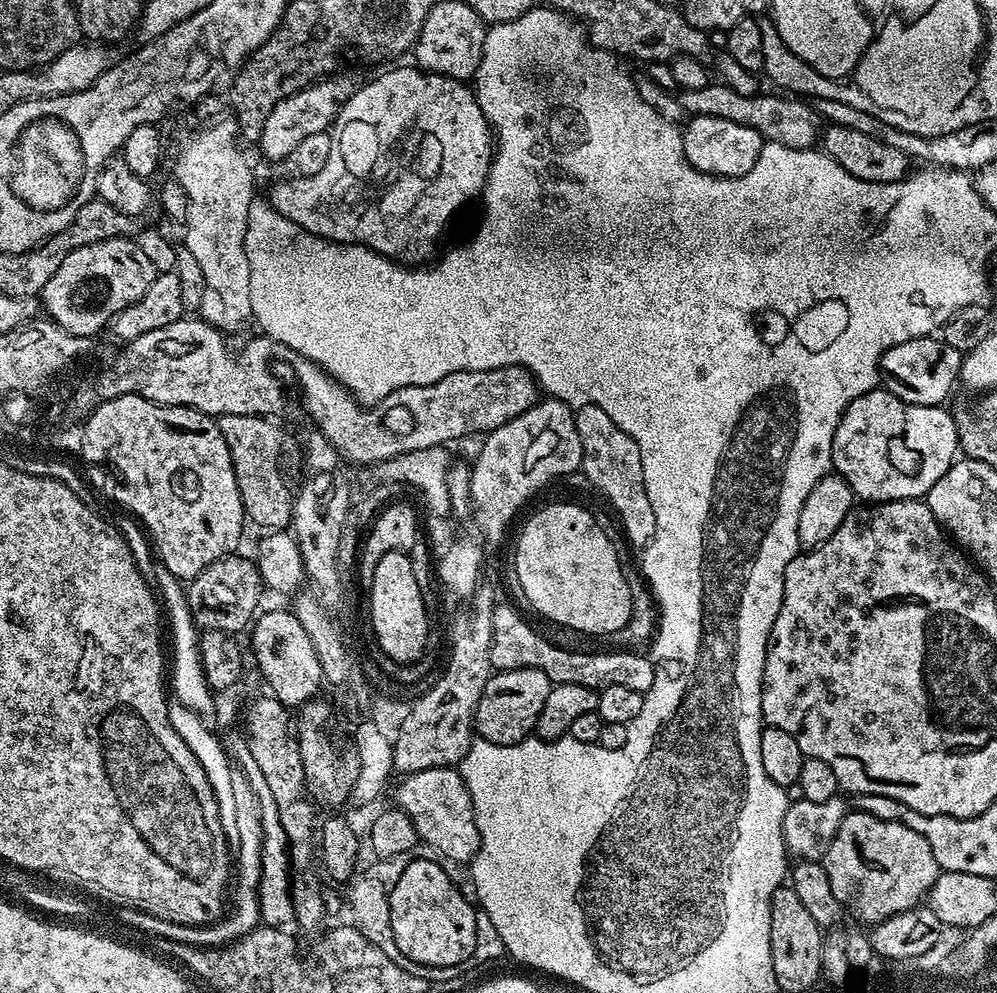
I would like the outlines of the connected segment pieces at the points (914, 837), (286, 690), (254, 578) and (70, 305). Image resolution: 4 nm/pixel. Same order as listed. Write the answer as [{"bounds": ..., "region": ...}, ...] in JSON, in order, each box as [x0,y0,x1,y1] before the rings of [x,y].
[{"bounds":[822,811,938,926],"region":[[[849,811],[842,818],[826,854],[822,857],[826,870],[826,878],[830,882],[830,890],[834,890],[834,898],[845,905],[868,926],[881,924],[900,912],[917,907],[927,897],[928,891],[936,881],[938,869],[934,862],[934,850],[930,850],[930,842],[918,834],[918,830],[910,830],[910,826],[902,826],[898,822],[886,822],[882,818],[874,818],[865,812]]]},{"bounds":[250,608,322,710],"region":[[[276,608],[273,610],[273,612],[263,612],[264,611],[261,611],[259,615],[255,617],[254,623],[251,625],[250,628],[250,633],[252,632],[252,652],[250,648],[251,659],[252,656],[254,659],[256,659],[256,664],[258,667],[260,667],[260,672],[262,675],[264,675],[265,682],[268,683],[270,687],[272,687],[269,688],[271,695],[275,696],[276,699],[279,700],[285,708],[289,710],[299,709],[300,705],[305,704],[307,700],[311,700],[317,695],[316,690],[319,688],[320,684],[322,685],[322,675],[318,654],[315,653],[314,646],[311,644],[310,635],[306,634],[306,631],[302,628],[302,623],[298,620],[292,610],[286,610],[286,612],[283,612],[282,609]]]},{"bounds":[187,555,261,634],"region":[[[240,555],[223,556],[218,562],[206,566],[206,570],[202,570],[202,574],[198,574],[195,580],[187,585],[188,602],[193,609],[201,608],[198,620],[201,625],[204,623],[205,629],[220,628],[223,632],[240,634],[244,627],[244,631],[249,627],[254,613],[261,607],[260,569],[257,568],[255,559],[248,557],[247,560]]]},{"bounds":[38,236,158,338],"region":[[[119,236],[110,238],[106,242],[94,242],[90,246],[82,246],[66,254],[66,262],[62,262],[62,266],[58,266],[58,270],[54,273],[54,278],[46,282],[46,286],[40,291],[38,300],[43,311],[44,308],[48,311],[47,319],[57,324],[58,327],[65,328],[74,336],[96,338],[99,337],[98,334],[103,328],[105,331],[111,325],[118,313],[126,310],[126,306],[138,302],[138,298],[142,298],[146,290],[150,290],[156,275],[158,273],[154,270],[154,266],[150,266],[150,258],[146,258],[146,254],[138,250],[135,239]]]}]

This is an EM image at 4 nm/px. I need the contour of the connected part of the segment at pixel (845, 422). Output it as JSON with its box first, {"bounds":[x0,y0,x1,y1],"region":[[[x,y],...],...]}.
{"bounds":[832,390,957,502],"region":[[[873,390],[854,398],[842,414],[832,439],[832,468],[835,475],[850,486],[853,497],[864,502],[887,502],[890,500],[918,500],[927,497],[930,486],[946,474],[946,470],[957,459],[957,417],[947,412],[947,407],[931,404],[918,406],[907,404],[894,394]]]}

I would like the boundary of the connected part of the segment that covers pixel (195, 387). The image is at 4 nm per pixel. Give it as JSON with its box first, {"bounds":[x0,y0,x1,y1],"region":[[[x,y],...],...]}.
{"bounds":[99,319,284,418],"region":[[[188,319],[170,322],[162,330],[150,330],[132,347],[120,348],[112,365],[103,371],[99,399],[113,400],[134,394],[156,404],[193,408],[213,418],[226,414],[268,418],[283,406],[284,388],[272,373],[274,342],[269,336],[256,334],[235,356],[224,341],[225,333],[202,319]]]}

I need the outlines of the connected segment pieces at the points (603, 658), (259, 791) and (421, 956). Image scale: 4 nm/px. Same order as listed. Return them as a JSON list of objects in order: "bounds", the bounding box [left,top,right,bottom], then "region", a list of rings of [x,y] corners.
[{"bounds":[490,603,654,693],"region":[[[497,603],[492,609],[492,645],[490,646],[490,662],[496,672],[518,670],[519,668],[533,668],[542,670],[546,678],[553,684],[573,684],[587,688],[601,689],[606,686],[630,686],[630,690],[645,693],[650,690],[654,682],[654,666],[647,655],[639,656],[636,650],[610,650],[612,652],[571,652],[568,648],[559,648],[551,644],[540,632],[535,632],[514,609],[508,604]]]},{"bounds":[245,763,295,927],"region":[[[249,763],[245,767],[245,773],[249,780],[250,787],[259,800],[261,812],[262,828],[262,848],[261,848],[261,884],[260,884],[260,917],[265,925],[281,927],[287,925],[288,920],[295,917],[295,903],[290,886],[290,872],[292,873],[292,861],[290,855],[290,845],[287,834],[282,828],[281,818],[278,815],[278,806],[275,799],[271,797],[270,786],[266,785],[266,780],[258,766]]]},{"bounds":[388,858,478,970],"region":[[[420,858],[410,861],[388,896],[390,926],[393,928],[395,951],[400,951],[406,959],[425,964],[428,968],[452,970],[474,954],[478,912],[473,901],[468,901],[460,893],[459,886],[448,877],[443,868],[445,865],[440,864]]]}]

